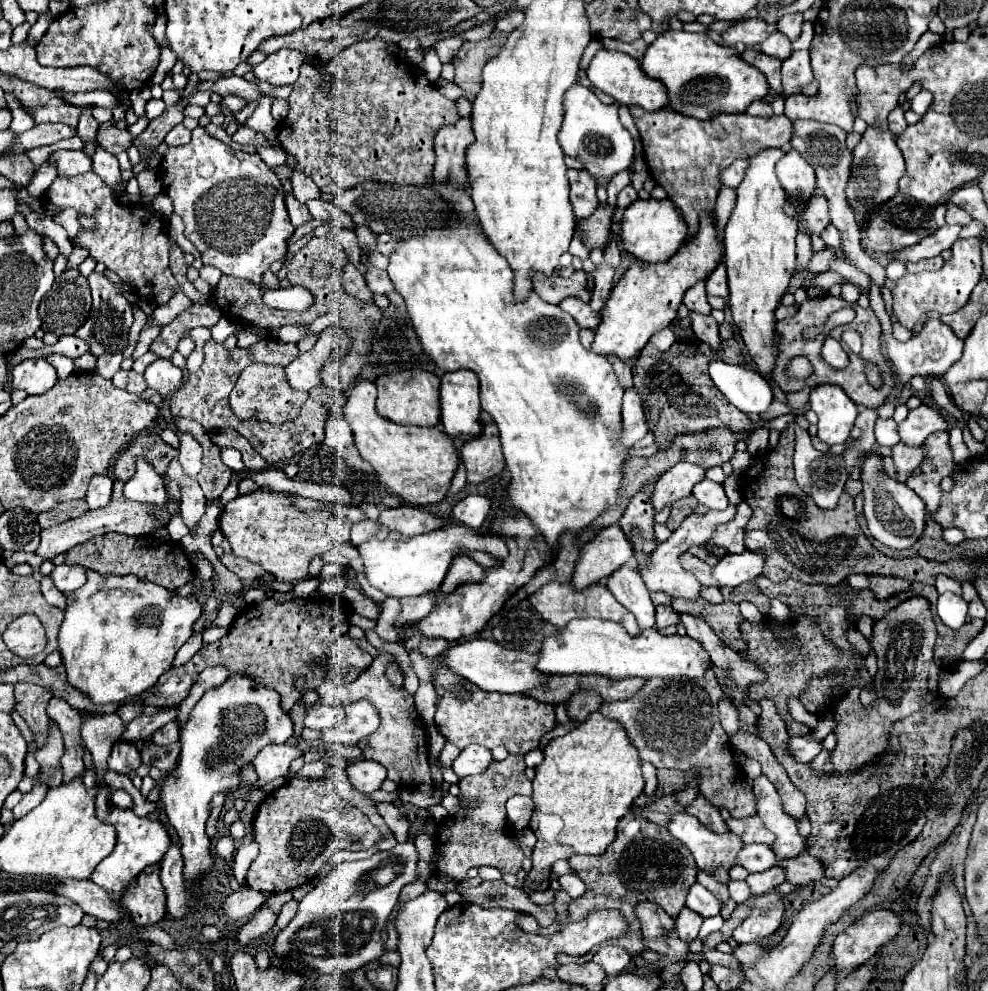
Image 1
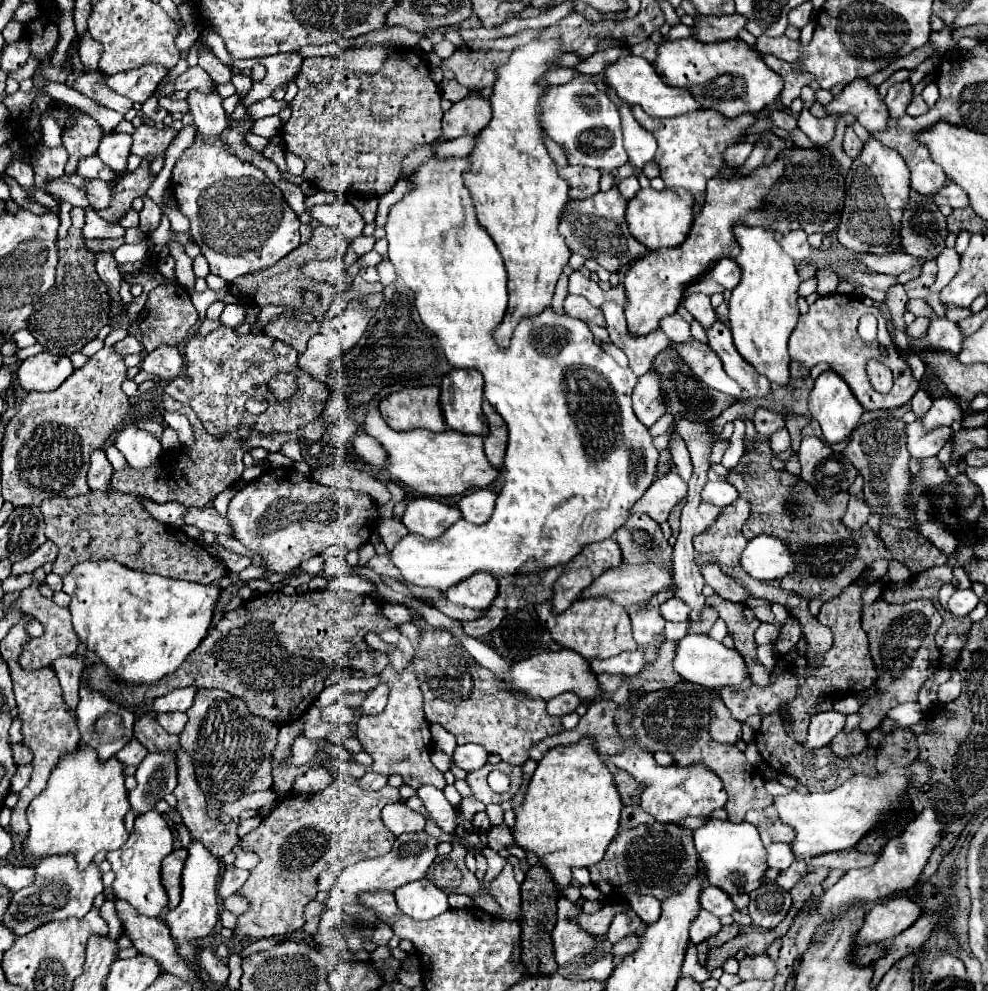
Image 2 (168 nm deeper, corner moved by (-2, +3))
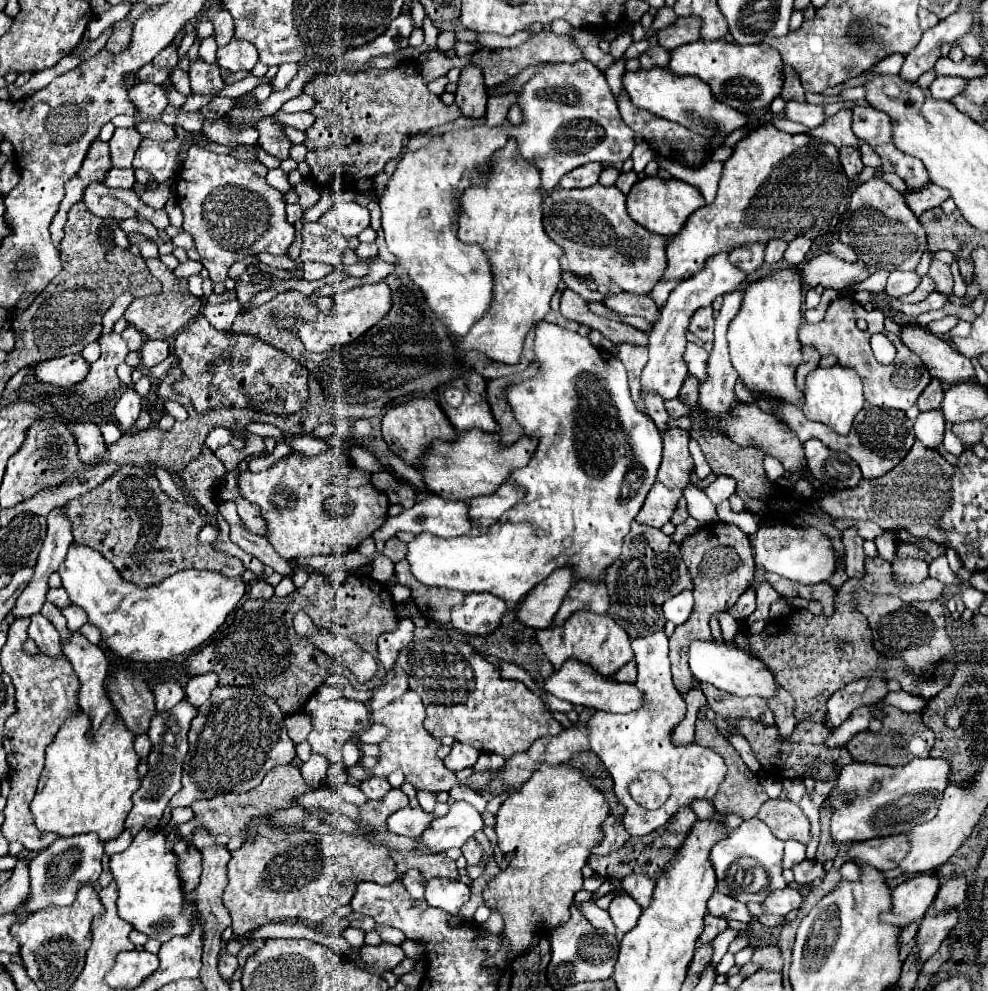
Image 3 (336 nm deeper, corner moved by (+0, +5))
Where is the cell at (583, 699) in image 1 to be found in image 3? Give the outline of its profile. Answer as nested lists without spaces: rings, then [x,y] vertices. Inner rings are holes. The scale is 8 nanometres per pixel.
[[[634,661],[626,663],[620,671],[616,671],[616,673],[612,675],[612,679],[620,681],[620,683],[634,683],[634,681],[636,681],[636,663],[634,663]]]

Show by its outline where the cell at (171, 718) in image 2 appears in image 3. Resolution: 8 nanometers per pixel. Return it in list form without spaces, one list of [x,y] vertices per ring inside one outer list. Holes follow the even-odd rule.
[[[164,679],[156,685],[152,685],[152,693],[156,697],[156,711],[158,713],[164,713],[164,711],[170,711],[176,703],[180,703],[184,699],[184,691],[182,687],[178,685],[176,679]]]

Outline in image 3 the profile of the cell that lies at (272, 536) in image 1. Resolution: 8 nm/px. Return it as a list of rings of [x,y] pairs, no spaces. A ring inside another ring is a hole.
[[[332,447],[308,457],[306,463],[288,455],[262,473],[250,473],[242,467],[240,495],[260,507],[260,515],[266,521],[266,539],[282,559],[356,551],[364,539],[382,527],[388,515],[388,497],[384,491],[372,485],[352,489],[326,483],[326,479],[338,477],[332,471],[348,471],[350,465],[350,455],[342,447]]]

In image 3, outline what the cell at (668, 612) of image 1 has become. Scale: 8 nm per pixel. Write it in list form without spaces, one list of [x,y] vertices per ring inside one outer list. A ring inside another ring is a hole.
[[[682,591],[682,593],[678,593],[676,597],[664,601],[662,611],[664,611],[664,617],[666,617],[668,621],[672,621],[674,625],[682,625],[682,623],[690,617],[692,605],[694,605],[692,591]]]

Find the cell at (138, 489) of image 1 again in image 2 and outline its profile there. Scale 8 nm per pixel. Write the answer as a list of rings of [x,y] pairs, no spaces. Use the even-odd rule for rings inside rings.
[[[132,423],[116,435],[116,447],[134,469],[148,469],[162,455],[160,441]]]

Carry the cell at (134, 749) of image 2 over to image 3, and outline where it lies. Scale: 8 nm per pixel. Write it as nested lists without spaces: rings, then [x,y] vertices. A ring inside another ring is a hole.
[[[136,735],[136,739],[134,739],[134,751],[136,751],[136,755],[142,761],[146,761],[146,757],[150,753],[150,739],[148,739],[148,735]]]

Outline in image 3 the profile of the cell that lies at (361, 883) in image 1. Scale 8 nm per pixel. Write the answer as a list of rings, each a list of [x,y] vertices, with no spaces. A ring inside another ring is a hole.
[[[456,801],[444,817],[438,817],[430,823],[428,831],[416,839],[426,847],[426,853],[444,853],[450,847],[462,847],[476,831],[484,827],[480,813],[466,801]]]

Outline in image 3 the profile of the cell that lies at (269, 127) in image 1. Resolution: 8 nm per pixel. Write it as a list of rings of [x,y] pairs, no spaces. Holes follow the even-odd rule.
[[[288,63],[280,65],[276,77],[272,79],[272,89],[274,91],[282,91],[288,85],[288,81],[296,75],[296,71],[298,71],[298,65],[296,63],[292,63],[292,65],[288,65]]]

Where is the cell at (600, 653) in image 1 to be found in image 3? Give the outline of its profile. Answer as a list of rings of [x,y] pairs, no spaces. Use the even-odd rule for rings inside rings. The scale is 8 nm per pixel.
[[[692,641],[688,651],[690,671],[700,683],[710,683],[716,689],[734,693],[738,697],[772,697],[776,693],[776,681],[770,669],[760,661],[746,655],[742,649],[730,643],[716,643],[716,641]]]

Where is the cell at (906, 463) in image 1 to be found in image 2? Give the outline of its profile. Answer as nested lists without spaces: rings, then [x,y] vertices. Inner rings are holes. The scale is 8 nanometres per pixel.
[[[920,419],[910,423],[906,427],[908,433],[908,451],[914,459],[928,459],[936,457],[938,451],[944,447],[944,443],[952,437],[950,427],[938,427],[938,429],[926,429]]]

